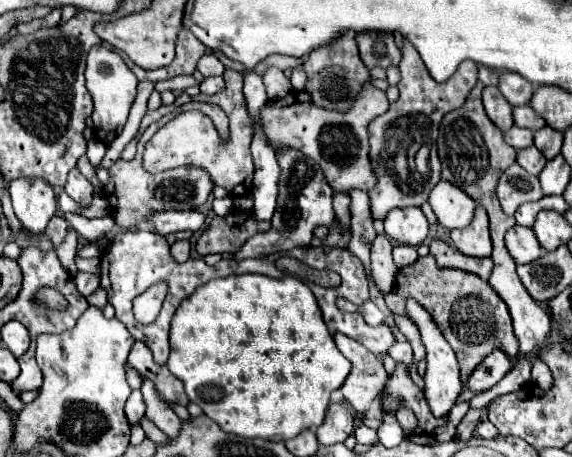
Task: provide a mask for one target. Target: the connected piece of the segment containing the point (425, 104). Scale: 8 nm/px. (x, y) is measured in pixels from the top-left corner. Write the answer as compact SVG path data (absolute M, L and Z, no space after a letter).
M403 41L403 59L399 63L399 71L401 71L401 81L399 81L399 99L389 107L387 113L379 115L371 125L369 125L369 143L371 143L371 163L375 163L375 173L379 177L379 185L375 185L375 189L371 189L369 197L371 197L371 213L373 219L383 219L387 215L387 211L395 209L395 207L403 207L403 205L421 205L427 201L431 189L439 183L439 175L441 175L441 163L437 157L437 127L443 119L443 115L447 115L453 109L459 109L469 91L475 87L477 83L477 63L473 61L463 61L463 65L459 65L459 69L455 71L455 75L451 79L447 79L445 83L437 83L429 71L425 69L425 63L421 61L419 53L415 51L415 47L409 41Z

